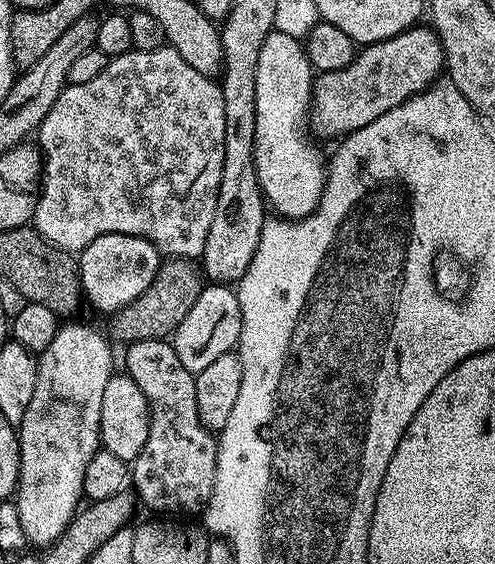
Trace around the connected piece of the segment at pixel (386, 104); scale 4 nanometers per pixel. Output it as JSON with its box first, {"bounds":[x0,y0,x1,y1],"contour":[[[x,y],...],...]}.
{"bounds":[310,27,445,138],"contour":[[[426,27],[407,28],[393,38],[360,47],[355,60],[345,70],[318,73],[314,77],[311,93],[310,119],[314,127],[316,124],[327,136],[342,138],[349,132],[356,132],[361,126],[369,126],[369,122],[381,118],[381,114],[393,110],[393,106],[401,106],[418,92],[423,92],[436,83],[442,77],[439,75],[444,75],[445,72],[443,43],[439,41],[434,27]]]}

